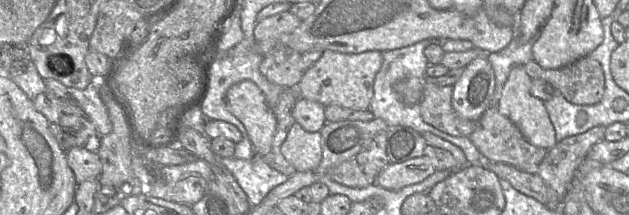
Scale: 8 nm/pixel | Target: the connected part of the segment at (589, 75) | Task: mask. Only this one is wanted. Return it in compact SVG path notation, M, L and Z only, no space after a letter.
M589 56L558 68L543 69L534 60L524 66L531 79L542 79L552 85L570 103L595 105L603 97L605 77L600 63Z

